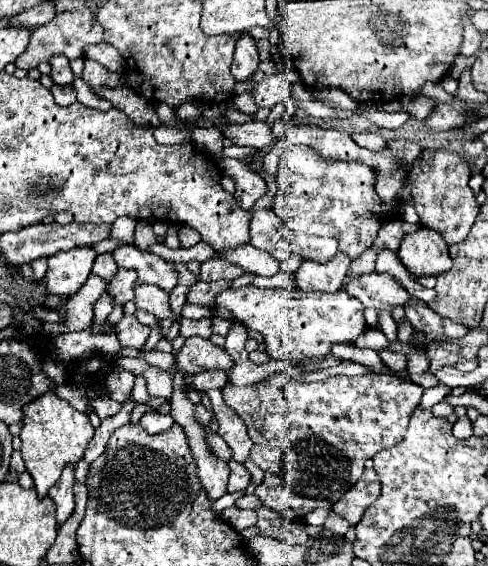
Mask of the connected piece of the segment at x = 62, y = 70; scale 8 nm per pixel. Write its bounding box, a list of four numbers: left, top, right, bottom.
[51,55,73,87]

